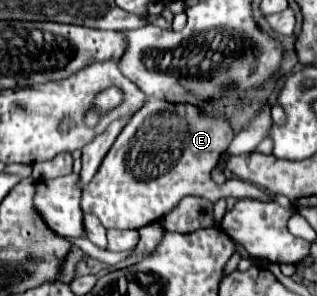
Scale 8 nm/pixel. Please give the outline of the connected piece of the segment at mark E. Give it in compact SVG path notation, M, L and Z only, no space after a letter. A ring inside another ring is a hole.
M150 100L144 104L132 120L118 134L112 144L98 176L82 190L84 214L94 214L104 228L142 228L152 222L160 222L172 212L184 196L200 196L210 202L220 198L258 198L270 200L260 188L242 182L226 180L218 188L210 172L216 166L216 158L230 144L232 132L228 124L204 118L192 104L170 104Z

